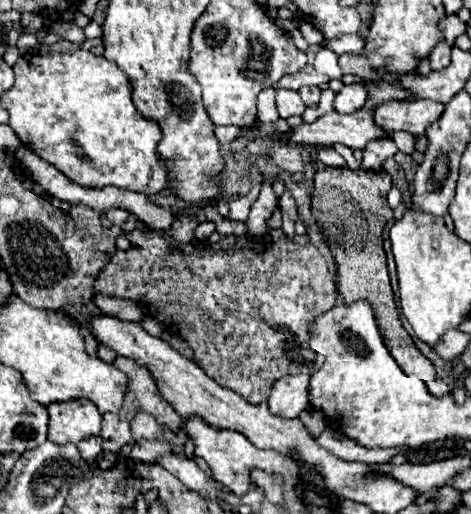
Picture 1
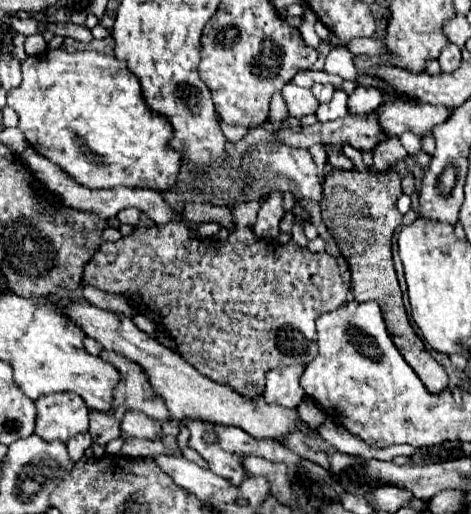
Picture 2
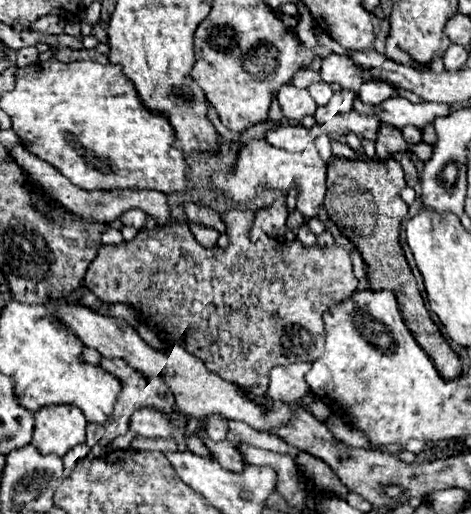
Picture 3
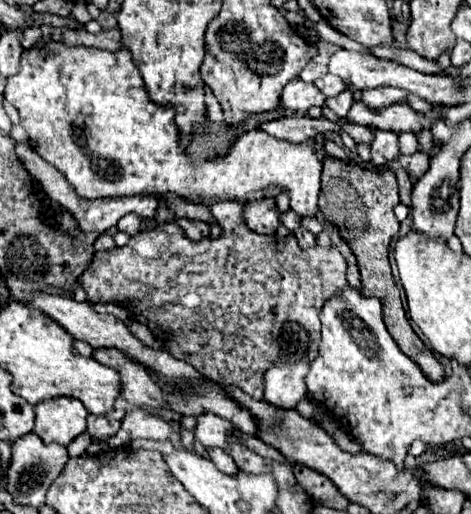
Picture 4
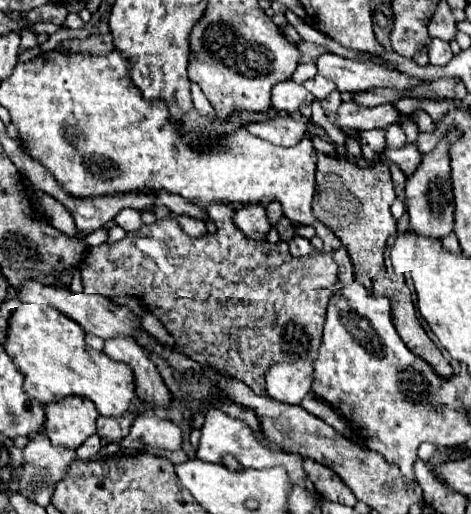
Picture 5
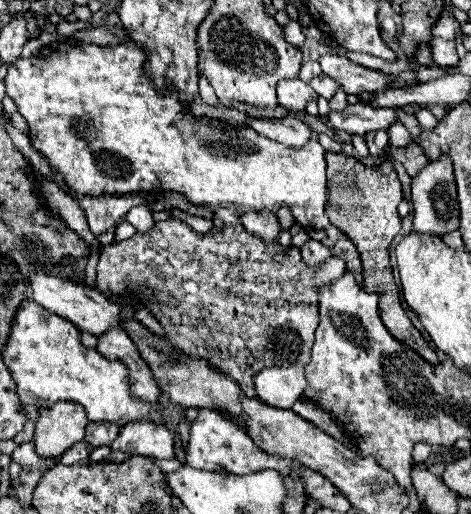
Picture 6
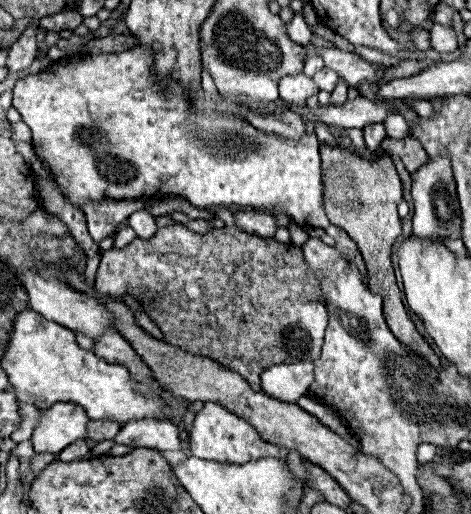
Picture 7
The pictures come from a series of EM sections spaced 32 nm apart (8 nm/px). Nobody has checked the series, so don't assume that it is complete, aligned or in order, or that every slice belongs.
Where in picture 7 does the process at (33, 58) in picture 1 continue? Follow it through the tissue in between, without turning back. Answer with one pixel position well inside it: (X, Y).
(106, 131)

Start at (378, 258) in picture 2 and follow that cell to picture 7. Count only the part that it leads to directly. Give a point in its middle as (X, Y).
(362, 197)

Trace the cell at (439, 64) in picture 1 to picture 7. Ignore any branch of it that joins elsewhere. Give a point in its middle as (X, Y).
(443, 39)

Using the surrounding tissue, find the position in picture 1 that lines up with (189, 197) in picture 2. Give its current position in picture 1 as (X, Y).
(181, 201)

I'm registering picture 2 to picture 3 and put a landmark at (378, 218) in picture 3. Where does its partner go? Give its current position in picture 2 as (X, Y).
(372, 227)

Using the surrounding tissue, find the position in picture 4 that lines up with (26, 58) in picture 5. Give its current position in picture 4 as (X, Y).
(31, 50)

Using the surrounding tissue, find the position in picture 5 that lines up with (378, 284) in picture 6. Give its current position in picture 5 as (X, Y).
(390, 288)

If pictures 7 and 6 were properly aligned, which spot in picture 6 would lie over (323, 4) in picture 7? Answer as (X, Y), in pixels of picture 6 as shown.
(319, 9)

